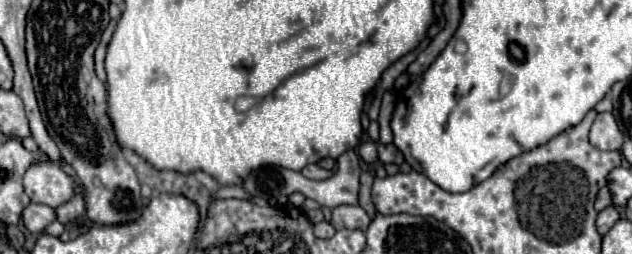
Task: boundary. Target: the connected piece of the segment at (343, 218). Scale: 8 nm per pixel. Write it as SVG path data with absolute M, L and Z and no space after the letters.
M338 206L332 210L332 224L336 228L358 228L366 232L370 218L360 206Z

